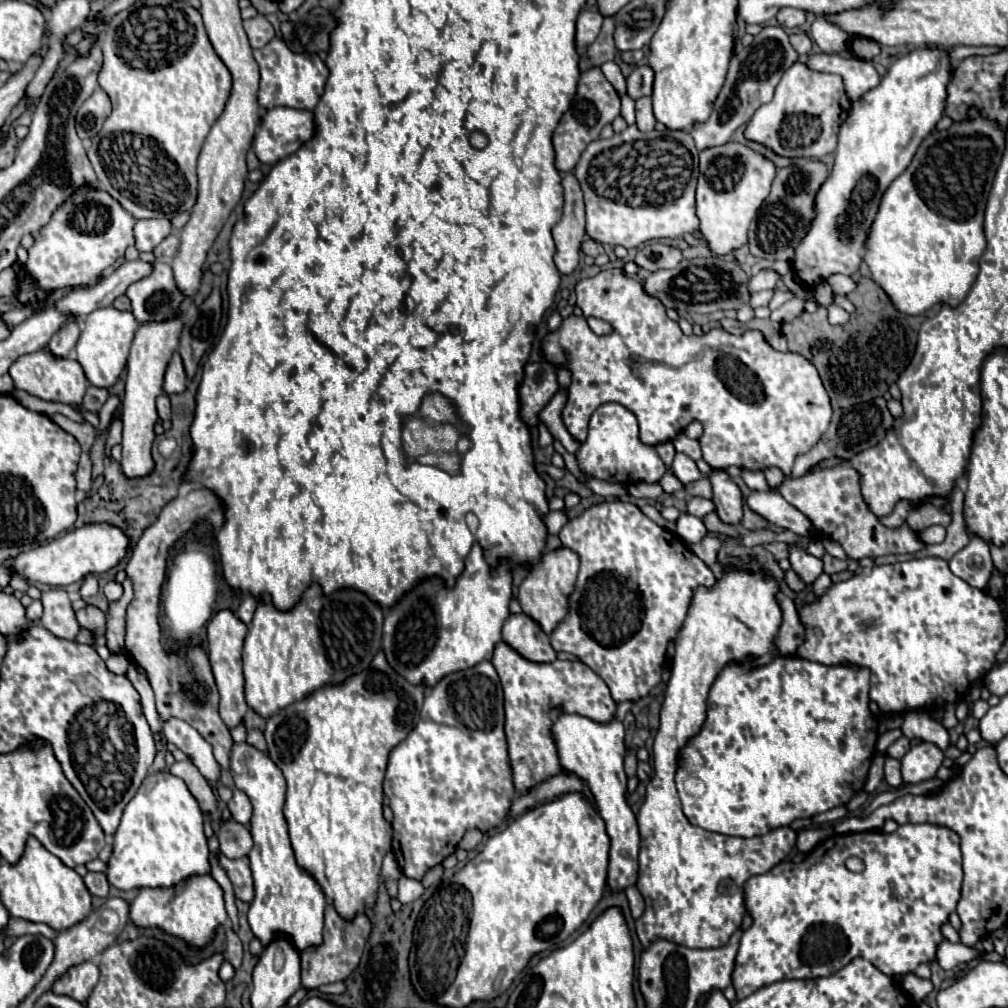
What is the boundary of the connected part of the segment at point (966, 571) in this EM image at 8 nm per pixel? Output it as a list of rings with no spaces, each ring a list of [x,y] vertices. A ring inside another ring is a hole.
[[[971,538],[971,542],[951,558],[949,568],[969,586],[983,590],[993,572],[989,546],[985,542],[979,542],[979,538]]]

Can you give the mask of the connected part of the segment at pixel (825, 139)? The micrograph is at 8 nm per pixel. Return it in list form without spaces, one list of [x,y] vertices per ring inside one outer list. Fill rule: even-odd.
[[[795,62],[777,84],[773,100],[763,104],[747,122],[745,138],[763,144],[777,156],[823,158],[835,150],[837,132],[845,122],[849,108],[851,104],[847,100],[841,76],[815,72],[801,62]]]

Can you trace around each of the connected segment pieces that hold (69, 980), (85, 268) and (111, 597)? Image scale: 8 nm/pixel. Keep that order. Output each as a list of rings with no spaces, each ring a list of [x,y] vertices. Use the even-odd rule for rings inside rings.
[[[93,962],[73,966],[53,984],[53,992],[59,996],[69,996],[77,1002],[85,1002],[99,980],[99,968]]]
[[[89,184],[81,186],[69,200],[65,200],[39,232],[33,234],[35,244],[29,248],[29,258],[17,276],[15,300],[23,308],[41,312],[55,290],[69,286],[91,288],[103,280],[103,270],[113,266],[117,258],[135,244],[135,218],[103,188]],[[89,208],[105,208],[105,224],[85,224]]]
[[[111,580],[111,582],[105,584],[103,592],[105,592],[105,596],[107,596],[109,602],[117,602],[121,598],[121,594],[123,594],[123,588],[121,588],[121,584],[117,584],[117,582]]]

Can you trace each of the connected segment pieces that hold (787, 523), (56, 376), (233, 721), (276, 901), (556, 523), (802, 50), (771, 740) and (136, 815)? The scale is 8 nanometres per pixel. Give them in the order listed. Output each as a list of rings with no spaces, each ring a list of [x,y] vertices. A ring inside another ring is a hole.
[[[753,490],[745,502],[753,512],[757,512],[759,516],[763,516],[767,522],[775,526],[805,536],[811,534],[811,522],[807,522],[807,518],[799,514],[799,510],[795,510],[789,502],[785,502],[785,498],[779,492]]]
[[[39,350],[35,354],[25,354],[13,362],[9,368],[9,376],[15,382],[15,388],[25,390],[31,396],[37,396],[47,402],[61,402],[73,408],[81,408],[83,396],[87,392],[87,378],[83,368],[73,358],[51,358],[47,350]]]
[[[229,610],[217,612],[209,626],[207,626],[207,648],[209,648],[209,662],[215,676],[215,684],[219,690],[219,714],[229,730],[233,730],[245,716],[247,704],[243,694],[243,670],[241,670],[241,652],[247,636],[247,626]]]
[[[233,744],[231,750],[231,774],[235,786],[241,788],[253,804],[251,816],[251,836],[253,848],[249,852],[251,872],[255,882],[255,898],[249,908],[249,926],[253,934],[261,940],[263,948],[277,940],[277,936],[289,938],[297,952],[303,952],[323,942],[323,916],[325,916],[325,896],[319,884],[299,870],[283,816],[285,806],[285,782],[281,770],[271,762],[271,758],[249,744]]]
[[[559,510],[559,512],[549,512],[547,516],[543,516],[547,528],[549,528],[549,534],[557,534],[569,520],[567,512],[565,510]]]
[[[805,32],[799,34],[791,34],[791,44],[793,48],[799,52],[799,56],[805,56],[811,52],[811,38]]]
[[[783,656],[775,662],[759,668],[749,668],[745,664],[729,664],[723,668],[723,672],[717,676],[717,680],[711,686],[709,700],[707,700],[707,720],[701,728],[701,732],[681,750],[679,770],[675,776],[679,798],[683,802],[683,812],[689,818],[693,826],[699,826],[703,830],[727,834],[727,836],[741,836],[741,838],[753,838],[759,834],[767,834],[775,828],[789,826],[797,818],[811,818],[815,814],[827,812],[835,806],[845,806],[849,798],[863,790],[865,778],[871,766],[871,760],[875,756],[875,744],[877,744],[877,720],[873,718],[869,710],[869,672],[853,666],[823,666],[817,662],[807,662],[803,658],[795,656]]]
[[[157,772],[157,774],[149,774],[143,780],[139,794],[135,794],[135,798],[127,804],[127,810],[123,810],[119,830],[115,832],[113,838],[113,856],[109,858],[107,864],[109,864],[107,878],[119,890],[171,888],[183,882],[185,878],[197,874],[211,874],[209,848],[203,832],[203,814],[181,778],[175,778],[169,772]]]

